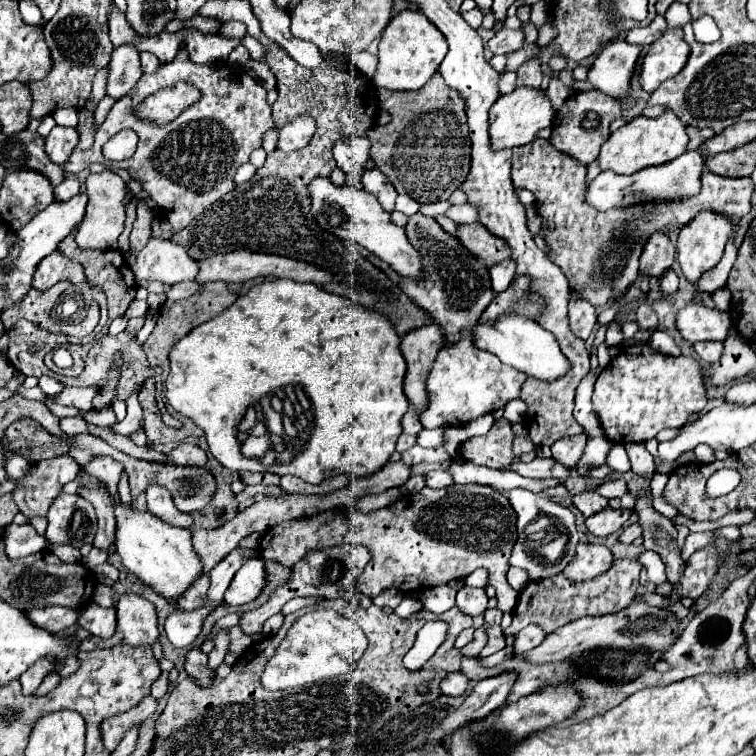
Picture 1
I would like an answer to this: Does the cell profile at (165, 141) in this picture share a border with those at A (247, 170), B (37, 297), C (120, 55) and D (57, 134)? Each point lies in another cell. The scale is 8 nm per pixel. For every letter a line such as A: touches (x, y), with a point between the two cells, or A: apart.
A: touches (236, 171)
B: apart
C: touches (130, 89)
D: touches (70, 157)

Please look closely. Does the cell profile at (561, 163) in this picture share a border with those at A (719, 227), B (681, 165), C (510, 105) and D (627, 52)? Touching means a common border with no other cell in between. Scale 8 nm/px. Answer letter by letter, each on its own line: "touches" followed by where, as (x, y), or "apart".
A: touches (709, 209)
B: touches (643, 202)
C: touches (524, 143)
D: apart

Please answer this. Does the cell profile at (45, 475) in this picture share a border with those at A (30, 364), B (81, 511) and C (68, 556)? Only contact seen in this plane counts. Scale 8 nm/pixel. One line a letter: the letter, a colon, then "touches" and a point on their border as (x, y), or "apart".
A: apart
B: touches (51, 504)
C: apart

